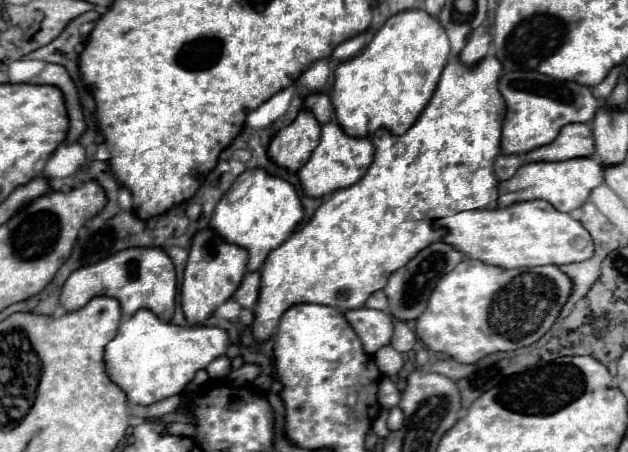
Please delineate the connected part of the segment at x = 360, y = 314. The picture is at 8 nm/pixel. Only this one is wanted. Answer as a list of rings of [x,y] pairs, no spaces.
[[[359,308],[345,312],[347,322],[353,326],[357,336],[363,342],[365,352],[371,356],[379,348],[391,344],[393,336],[393,320],[389,314],[371,308]]]

